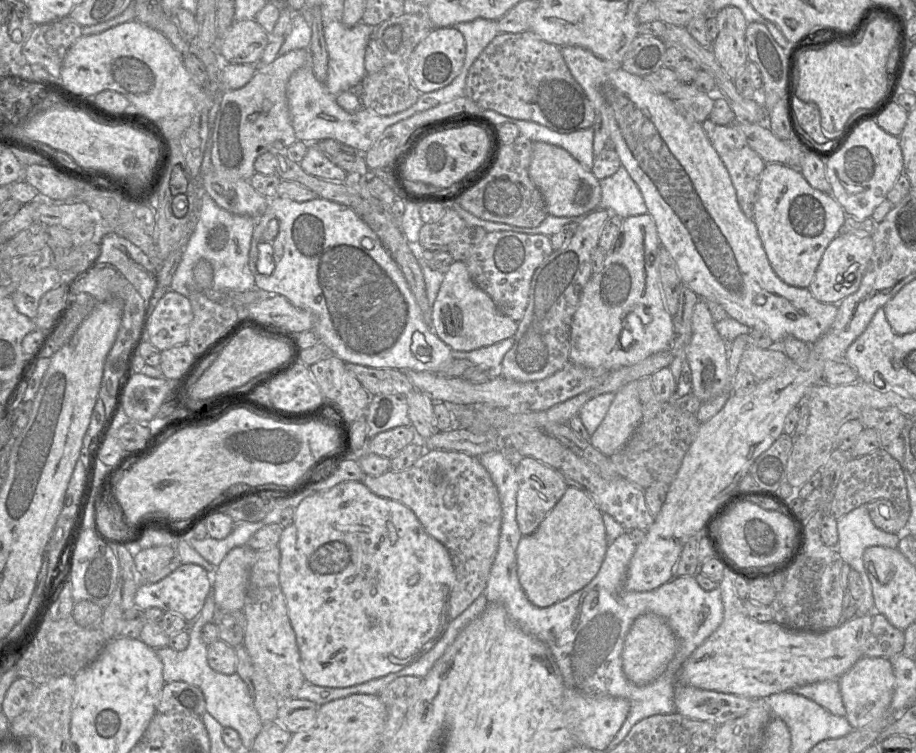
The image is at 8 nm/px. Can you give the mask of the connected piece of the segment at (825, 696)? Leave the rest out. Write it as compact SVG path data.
M827 679L799 686L791 691L815 701L836 716L846 717L838 679Z

